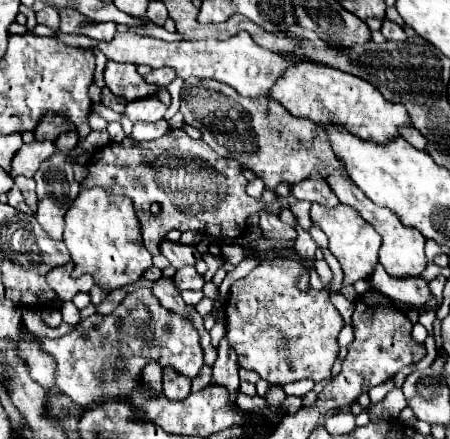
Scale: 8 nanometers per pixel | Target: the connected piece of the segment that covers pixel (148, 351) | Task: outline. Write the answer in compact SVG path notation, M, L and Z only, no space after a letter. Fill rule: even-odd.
M149 288L129 292L109 316L93 314L81 320L69 334L53 340L45 338L41 344L57 360L57 386L83 408L129 396L149 362L157 362L161 368L173 368L189 380L203 366L197 330L187 320L181 320L181 316L165 312ZM113 370L119 374L117 382L113 382Z

